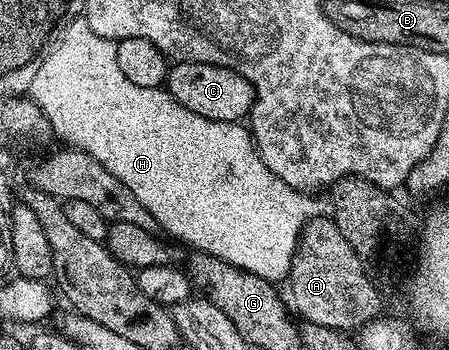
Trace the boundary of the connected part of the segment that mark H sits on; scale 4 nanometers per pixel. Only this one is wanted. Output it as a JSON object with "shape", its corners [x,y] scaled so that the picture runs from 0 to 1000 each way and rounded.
{"shape":[[[176,46],[145,66],[134,106],[122,117],[111,151],[102,157],[98,183],[89,183],[80,217],[71,217],[71,240],[62,260],[67,289],[78,291],[109,343],[114,374],[122,386],[131,383],[147,403],[140,409],[149,420],[185,429],[196,434],[196,446],[223,457],[223,469],[232,469],[232,480],[241,480],[241,491],[249,491],[249,503],[258,503],[258,514],[267,514],[267,526],[276,526],[285,537],[285,549],[294,549],[294,560],[303,560],[303,571],[312,571],[312,583],[321,583],[321,594],[330,594],[330,606],[339,606],[354,649],[363,660],[370,654],[383,677],[432,703],[423,709],[434,717],[481,731],[543,777],[561,777],[599,806],[619,811],[626,809],[626,797],[628,803],[639,797],[677,643],[693,620],[690,606],[715,600],[715,583],[695,569],[702,563],[633,526],[592,477],[588,457],[575,440],[575,420],[566,414],[566,386],[539,349],[492,349],[490,343],[463,343],[454,331],[437,331],[437,320],[419,320],[419,309],[401,300],[390,280],[370,266],[367,254],[312,251],[312,240],[294,240],[294,229],[285,229],[285,217],[276,217],[276,206],[267,206],[267,171],[258,171],[261,146],[263,134],[247,111],[214,103],[214,91],[205,91],[189,49]]]}

